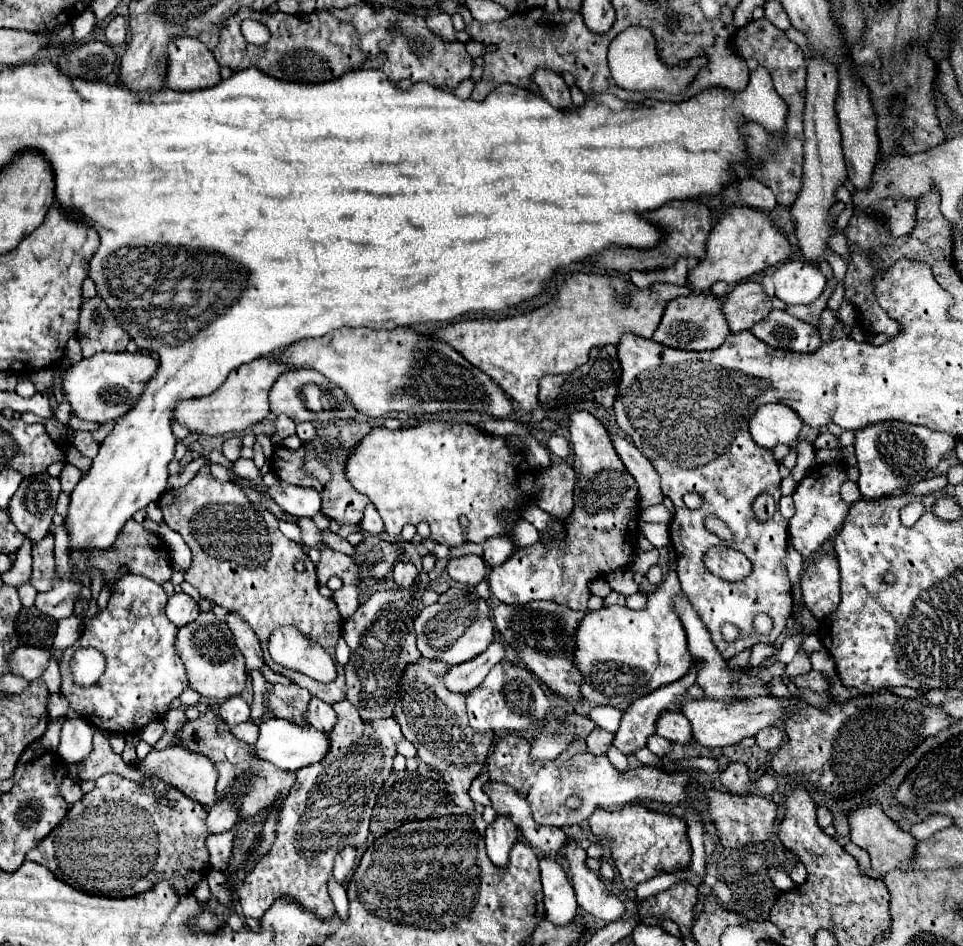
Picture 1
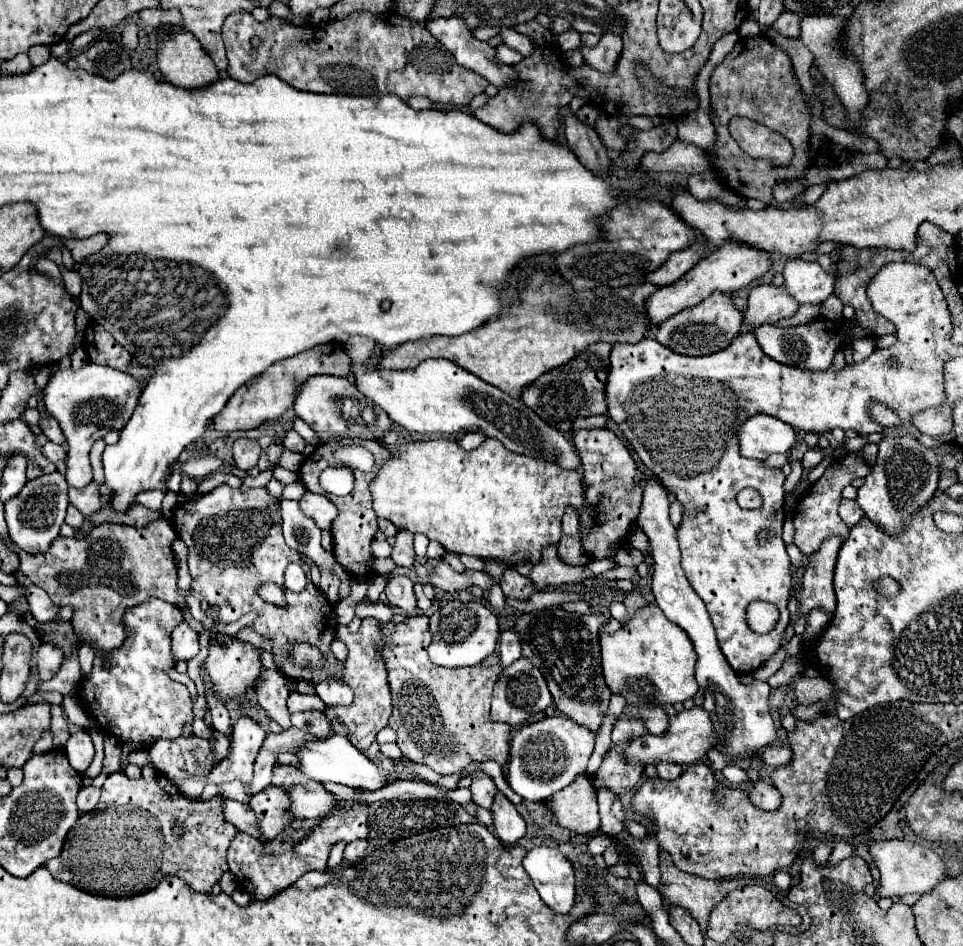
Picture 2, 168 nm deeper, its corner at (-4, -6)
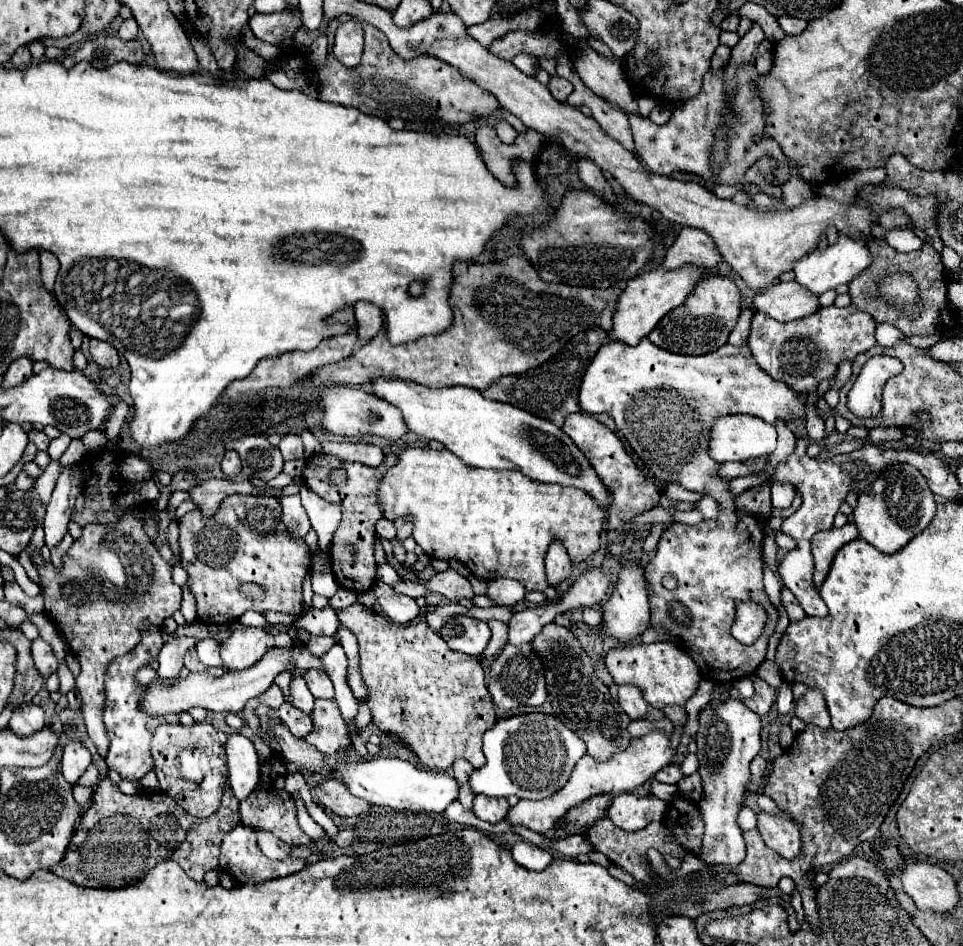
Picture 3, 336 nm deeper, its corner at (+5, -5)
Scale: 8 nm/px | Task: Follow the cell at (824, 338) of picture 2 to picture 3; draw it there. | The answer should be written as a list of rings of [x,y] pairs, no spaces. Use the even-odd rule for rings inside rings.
[[[834,305],[822,307],[816,313],[792,323],[780,323],[768,315],[756,313],[748,337],[748,347],[758,365],[768,371],[768,375],[784,381],[800,393],[810,393],[816,389],[818,381],[828,379],[836,373],[840,361],[852,361],[858,353],[864,353],[876,345],[874,329],[876,323],[872,315],[862,313],[852,305],[844,309],[838,309]]]

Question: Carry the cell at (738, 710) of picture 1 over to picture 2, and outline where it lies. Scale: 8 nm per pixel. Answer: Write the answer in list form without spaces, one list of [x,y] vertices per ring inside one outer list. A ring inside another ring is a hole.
[[[693,706],[691,710],[683,710],[681,714],[675,714],[669,720],[669,728],[667,728],[665,736],[645,734],[645,736],[631,740],[625,748],[625,762],[641,764],[643,768],[657,766],[659,762],[689,766],[689,764],[695,764],[697,760],[701,760],[707,754],[707,750],[711,750],[713,746],[715,746],[715,736],[711,732],[711,718],[703,708]]]

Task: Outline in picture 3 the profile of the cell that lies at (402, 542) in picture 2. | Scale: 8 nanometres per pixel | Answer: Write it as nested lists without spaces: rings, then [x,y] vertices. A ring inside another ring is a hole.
[[[408,517],[396,519],[394,525],[396,525],[396,531],[398,531],[398,533],[396,533],[396,539],[398,539],[398,541],[404,541],[406,537],[412,535],[412,527],[410,527],[410,519],[408,519]]]

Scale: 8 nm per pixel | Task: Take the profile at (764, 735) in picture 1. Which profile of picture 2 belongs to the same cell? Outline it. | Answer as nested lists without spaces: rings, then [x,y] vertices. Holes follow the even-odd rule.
[[[769,746],[761,752],[761,758],[765,764],[777,768],[777,766],[785,766],[789,760],[791,760],[791,750],[789,748],[775,748],[775,746]]]

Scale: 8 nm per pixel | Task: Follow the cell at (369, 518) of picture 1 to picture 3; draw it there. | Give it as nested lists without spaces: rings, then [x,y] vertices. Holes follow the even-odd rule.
[[[378,519],[376,521],[376,533],[380,535],[380,537],[384,537],[384,539],[394,539],[394,535],[396,535],[396,527],[394,527],[394,523],[392,521],[388,521],[388,519]]]

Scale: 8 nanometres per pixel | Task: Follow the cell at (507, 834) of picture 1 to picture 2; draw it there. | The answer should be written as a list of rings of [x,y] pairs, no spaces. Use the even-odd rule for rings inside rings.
[[[503,792],[495,794],[495,802],[493,802],[493,808],[491,808],[491,814],[493,814],[495,832],[497,832],[501,842],[513,844],[525,834],[523,818],[519,816],[519,812],[513,806],[513,802],[509,802]]]

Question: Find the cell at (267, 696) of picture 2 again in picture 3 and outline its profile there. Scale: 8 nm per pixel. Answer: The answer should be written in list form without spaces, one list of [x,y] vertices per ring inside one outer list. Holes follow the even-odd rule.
[[[282,721],[274,723],[272,733],[276,737],[276,743],[278,743],[282,755],[286,759],[298,763],[304,773],[314,773],[314,771],[320,771],[324,767],[324,755],[318,755],[318,751],[314,751],[314,747],[304,743],[304,739],[294,737]]]

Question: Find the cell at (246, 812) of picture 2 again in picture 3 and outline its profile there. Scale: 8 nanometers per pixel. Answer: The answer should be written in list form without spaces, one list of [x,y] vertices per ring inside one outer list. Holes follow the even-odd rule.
[[[254,829],[256,839],[258,839],[258,847],[262,849],[262,853],[270,859],[284,859],[290,853],[290,847],[286,843],[282,843],[278,837],[270,835],[270,831],[262,831],[262,829]]]

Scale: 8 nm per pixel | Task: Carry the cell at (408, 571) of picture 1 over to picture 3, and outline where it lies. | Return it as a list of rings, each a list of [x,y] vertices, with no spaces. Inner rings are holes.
[[[376,581],[370,591],[376,595],[382,611],[396,623],[408,623],[420,613],[420,607],[416,605],[416,601],[408,595],[396,593],[392,585]]]

